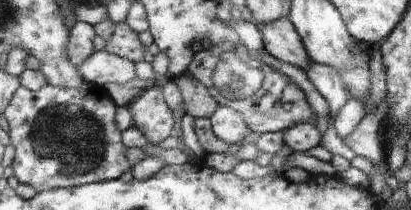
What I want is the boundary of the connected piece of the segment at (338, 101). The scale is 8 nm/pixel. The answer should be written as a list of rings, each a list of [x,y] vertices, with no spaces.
[[[314,63],[306,70],[309,80],[326,100],[332,117],[336,116],[350,98],[347,94],[346,82],[343,82],[341,72],[334,66]]]

